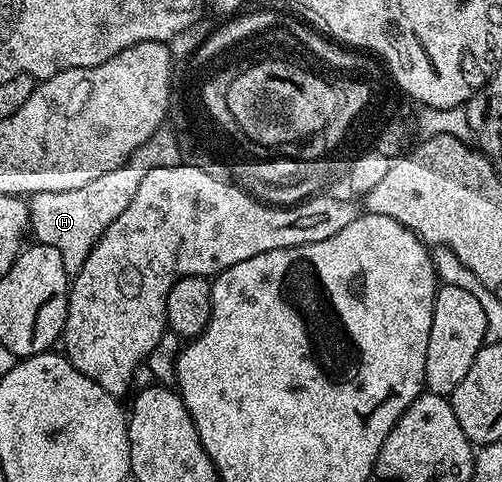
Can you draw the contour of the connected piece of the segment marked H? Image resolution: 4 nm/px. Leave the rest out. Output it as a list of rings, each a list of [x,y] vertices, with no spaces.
[[[160,127],[120,167],[105,173],[105,177],[97,177],[97,181],[89,181],[89,185],[84,185],[81,189],[65,189],[65,193],[37,193],[30,196],[27,204],[31,214],[30,234],[35,234],[34,238],[38,242],[61,253],[63,267],[68,273],[77,272],[81,265],[85,265],[85,259],[109,229],[109,225],[113,225],[113,221],[117,221],[117,217],[125,213],[125,208],[129,201],[133,201],[133,196],[149,169],[180,166],[181,141],[169,127]]]

